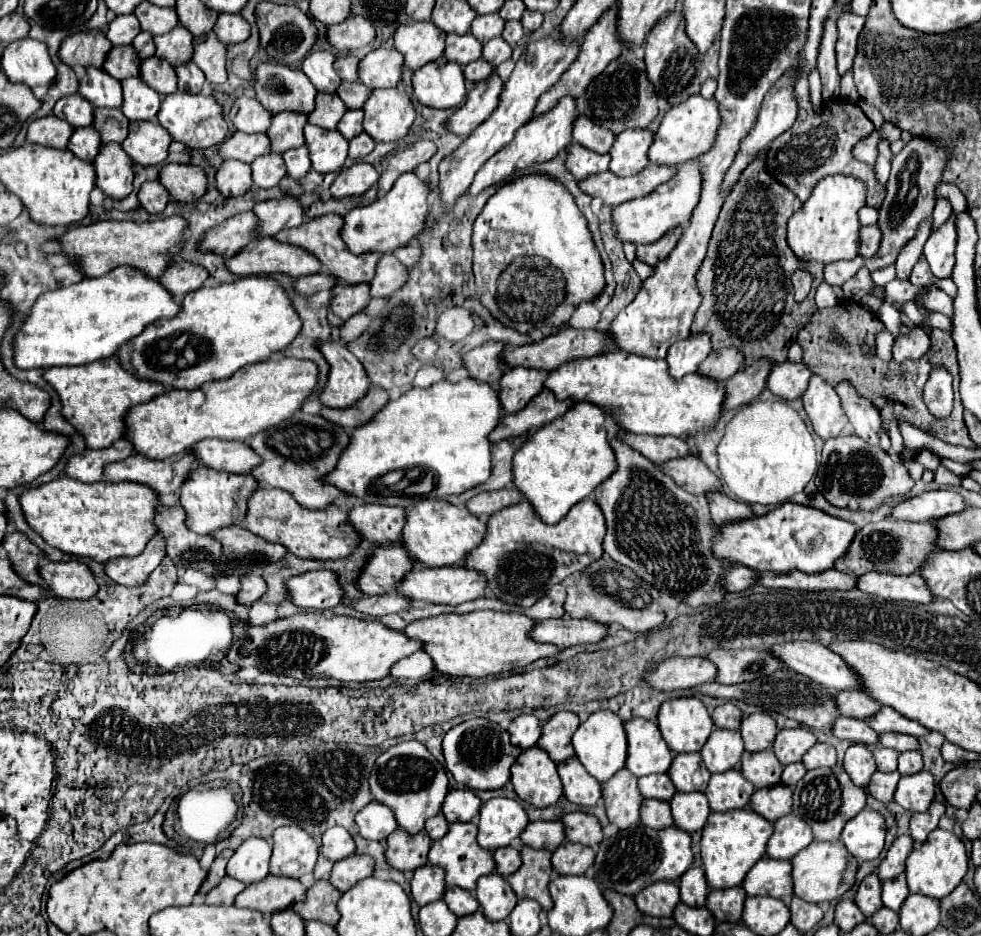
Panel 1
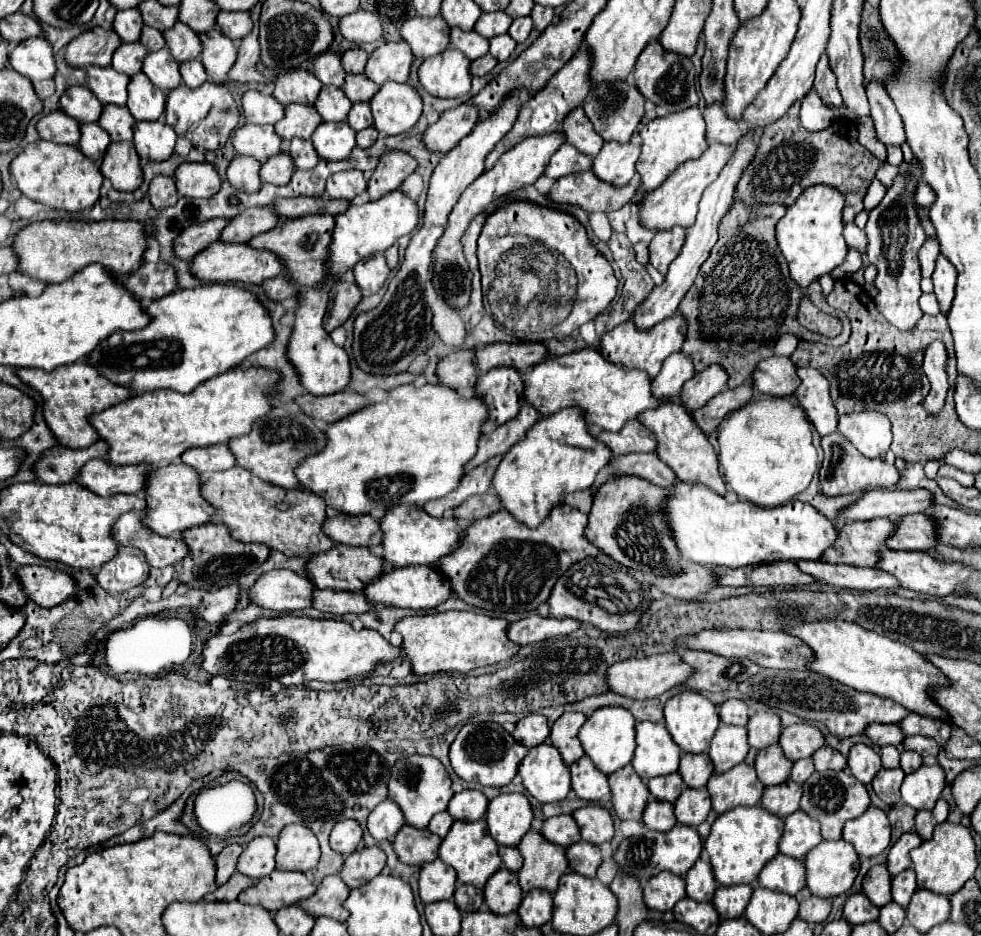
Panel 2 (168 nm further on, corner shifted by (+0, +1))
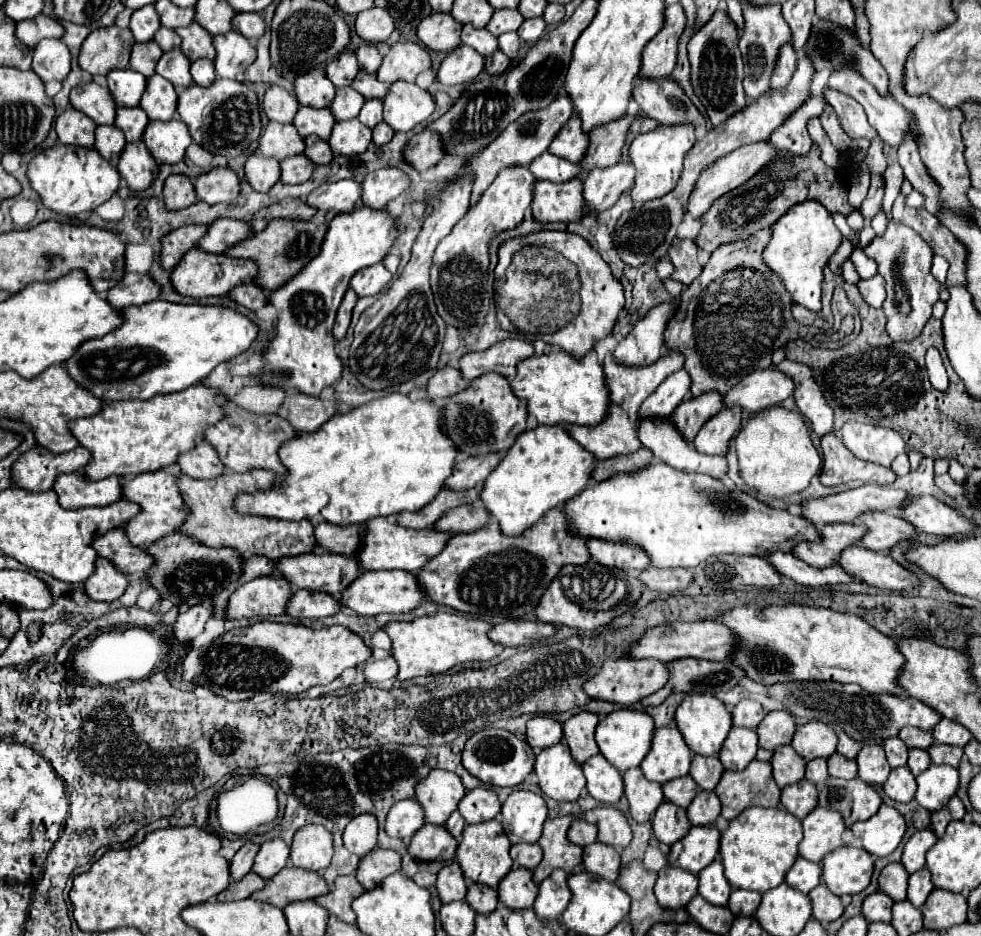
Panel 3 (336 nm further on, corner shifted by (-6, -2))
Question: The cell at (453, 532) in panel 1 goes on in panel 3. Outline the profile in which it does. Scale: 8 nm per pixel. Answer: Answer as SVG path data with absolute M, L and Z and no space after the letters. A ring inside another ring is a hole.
M377 518L367 522L367 536L359 550L359 562L363 570L409 570L417 574L445 544L451 540L451 532L439 532L435 528L411 530L391 518Z

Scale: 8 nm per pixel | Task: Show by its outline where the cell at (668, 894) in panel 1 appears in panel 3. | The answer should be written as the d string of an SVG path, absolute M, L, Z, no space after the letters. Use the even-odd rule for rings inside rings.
M663 868L655 884L655 896L661 908L679 910L697 894L699 878L681 868Z

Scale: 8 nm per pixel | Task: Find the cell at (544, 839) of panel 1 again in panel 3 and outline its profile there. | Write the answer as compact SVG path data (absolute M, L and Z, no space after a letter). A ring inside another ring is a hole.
M575 820L567 830L567 838L569 838L569 842L583 848L587 844L597 842L597 828L585 820Z

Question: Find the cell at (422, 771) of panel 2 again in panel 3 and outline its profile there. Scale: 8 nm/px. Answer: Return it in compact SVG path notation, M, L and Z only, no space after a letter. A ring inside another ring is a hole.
M435 768L429 772L421 784L415 788L415 800L423 808L423 816L427 824L445 824L449 814L457 808L463 798L465 788L455 772L445 772Z

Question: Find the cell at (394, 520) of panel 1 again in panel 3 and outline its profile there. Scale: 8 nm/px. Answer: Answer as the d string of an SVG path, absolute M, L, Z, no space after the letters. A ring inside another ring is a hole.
M317 524L315 538L317 544L333 554L355 556L361 548L361 536L365 536L365 524L351 524L349 528L337 528L337 524Z

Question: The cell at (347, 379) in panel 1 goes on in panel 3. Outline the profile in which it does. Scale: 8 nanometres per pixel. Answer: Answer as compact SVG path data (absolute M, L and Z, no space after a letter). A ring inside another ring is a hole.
M357 208L349 214L337 214L329 222L319 256L269 298L279 312L279 324L277 336L265 354L269 362L269 368L263 372L265 386L295 386L303 394L319 396L323 388L341 380L343 362L335 352L335 338L331 336L335 312L345 290L349 288L351 276L365 266L381 262L389 254L389 248L395 242L395 228L397 216L389 214L387 210L371 208Z

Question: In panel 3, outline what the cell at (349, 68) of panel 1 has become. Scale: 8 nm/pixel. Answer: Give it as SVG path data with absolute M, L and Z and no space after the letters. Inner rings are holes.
M361 44L355 54L357 54L357 60L359 60L359 66L369 74L375 74L377 68L381 66L383 58L381 58L375 44Z

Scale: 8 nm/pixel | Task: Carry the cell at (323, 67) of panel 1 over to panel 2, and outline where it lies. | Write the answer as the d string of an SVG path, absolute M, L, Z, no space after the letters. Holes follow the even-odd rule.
M333 51L321 53L313 61L313 73L323 85L341 87L343 79L345 79L345 71L343 71L343 65L341 65L341 55L333 53Z

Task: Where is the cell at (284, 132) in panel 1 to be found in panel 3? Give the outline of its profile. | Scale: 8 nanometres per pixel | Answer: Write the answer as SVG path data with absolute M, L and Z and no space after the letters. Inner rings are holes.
M305 106L305 108L299 108L299 112L297 112L295 120L293 120L293 126L297 128L301 138L307 138L307 136L315 134L315 136L319 136L323 140L329 140L333 124L335 124L335 118L329 112L329 108L317 110L317 108Z

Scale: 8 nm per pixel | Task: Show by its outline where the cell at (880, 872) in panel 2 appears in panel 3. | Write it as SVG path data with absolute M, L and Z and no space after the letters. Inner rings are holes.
M891 862L879 874L879 890L887 894L893 902L901 902L907 896L907 878L909 872L899 862Z

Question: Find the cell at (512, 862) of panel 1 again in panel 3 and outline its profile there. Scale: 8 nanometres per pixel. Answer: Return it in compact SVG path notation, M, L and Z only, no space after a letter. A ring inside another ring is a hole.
M515 844L515 846L511 846L511 856L513 856L515 866L533 870L541 862L543 852L541 852L539 844Z

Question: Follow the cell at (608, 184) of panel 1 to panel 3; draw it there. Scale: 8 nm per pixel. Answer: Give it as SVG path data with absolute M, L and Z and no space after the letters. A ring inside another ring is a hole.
M573 178L563 184L537 182L533 192L533 218L539 222L581 220L581 180Z

